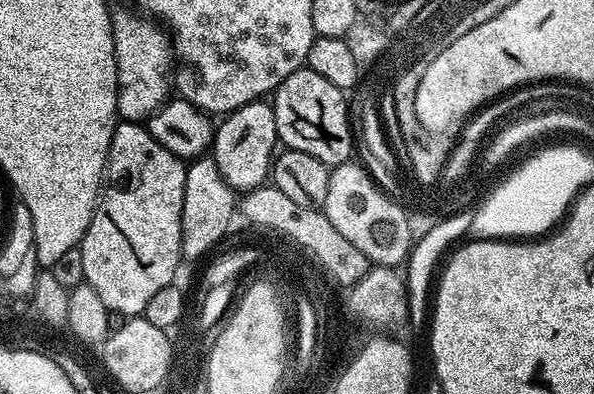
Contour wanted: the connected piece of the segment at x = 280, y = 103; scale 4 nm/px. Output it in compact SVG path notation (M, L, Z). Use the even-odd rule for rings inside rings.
M306 68L293 72L273 91L275 133L286 149L309 152L328 168L352 161L353 133L349 117L349 102L344 91L333 88L325 76ZM352 152L352 154L351 154Z

